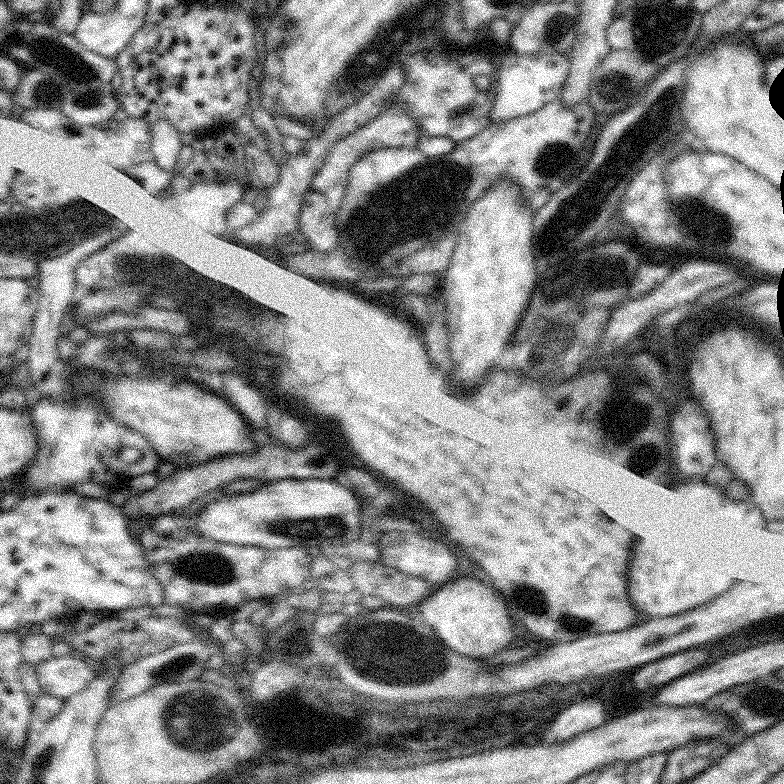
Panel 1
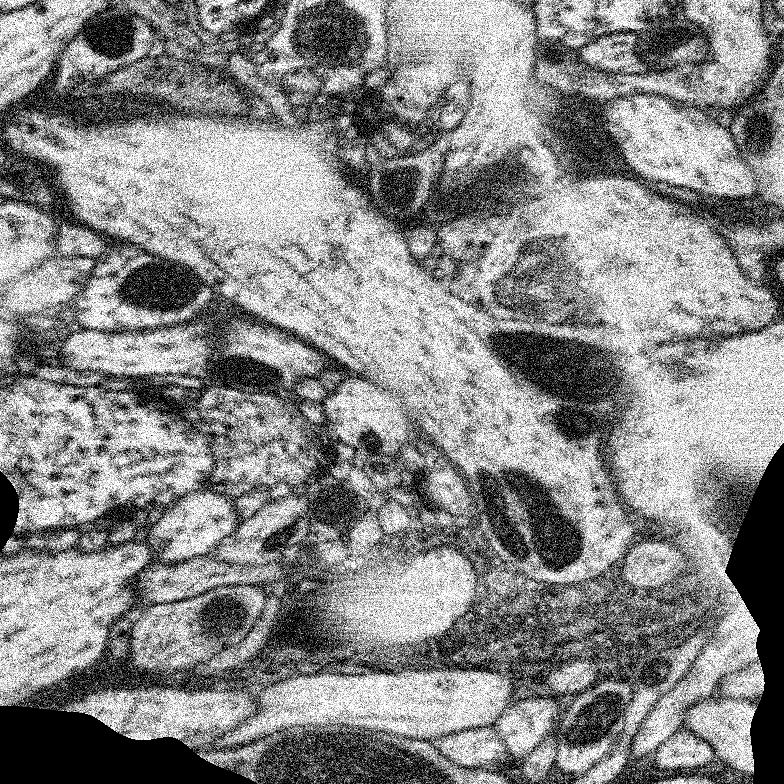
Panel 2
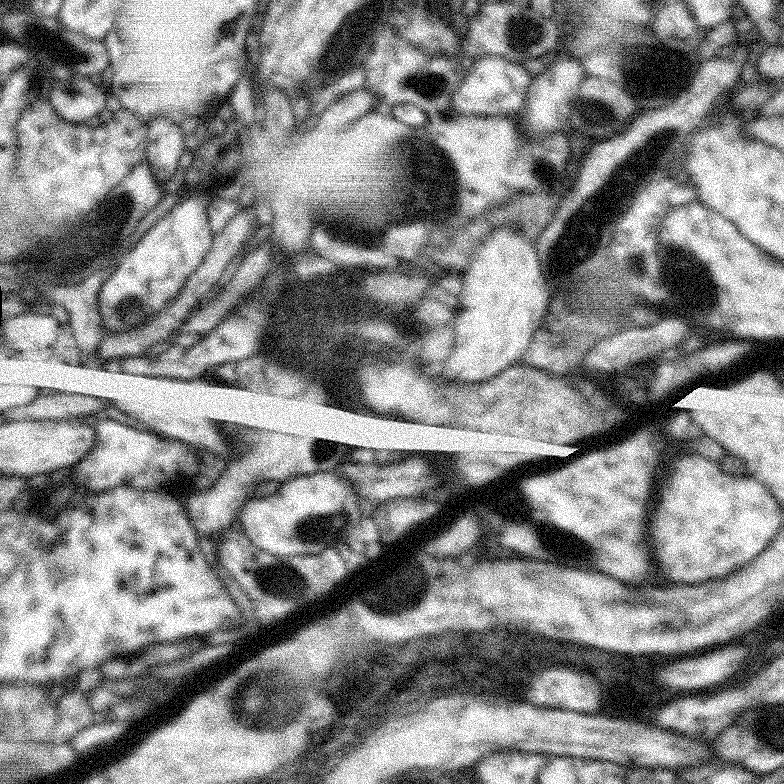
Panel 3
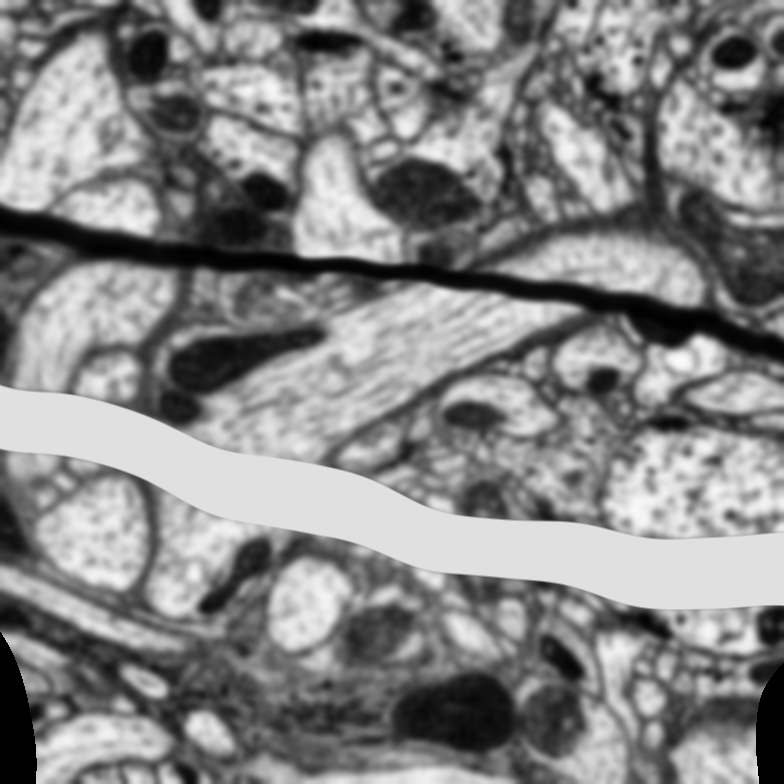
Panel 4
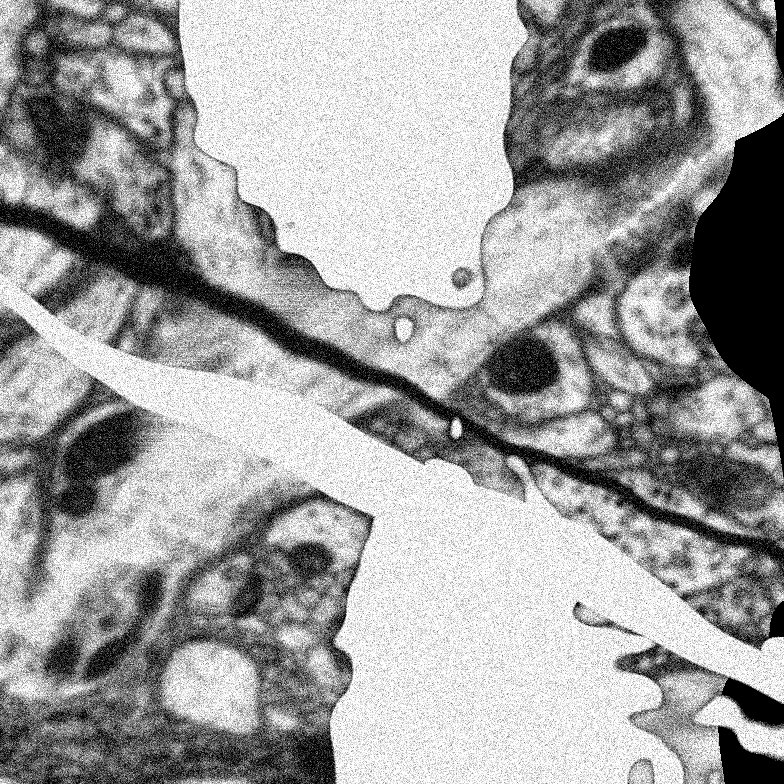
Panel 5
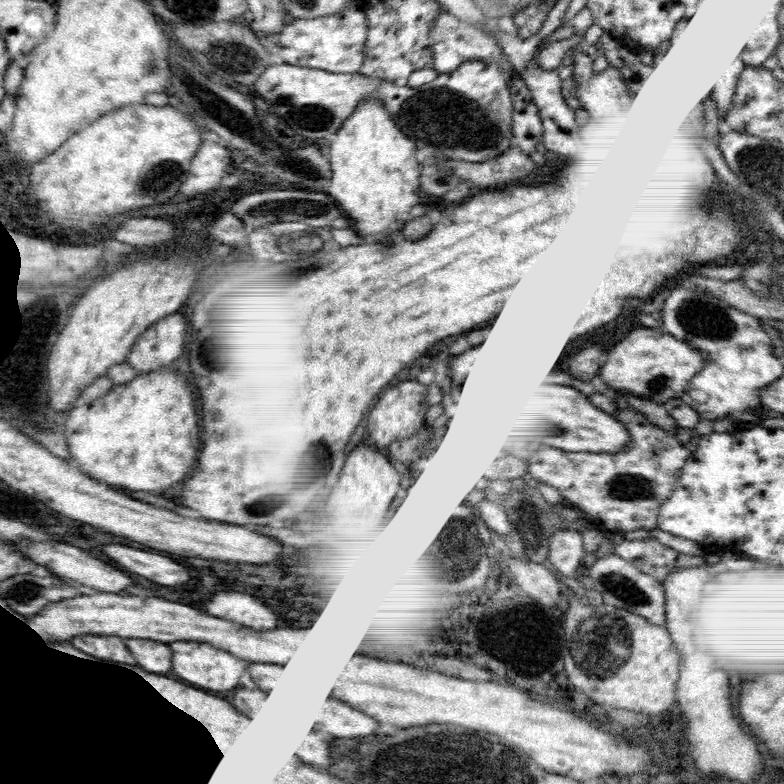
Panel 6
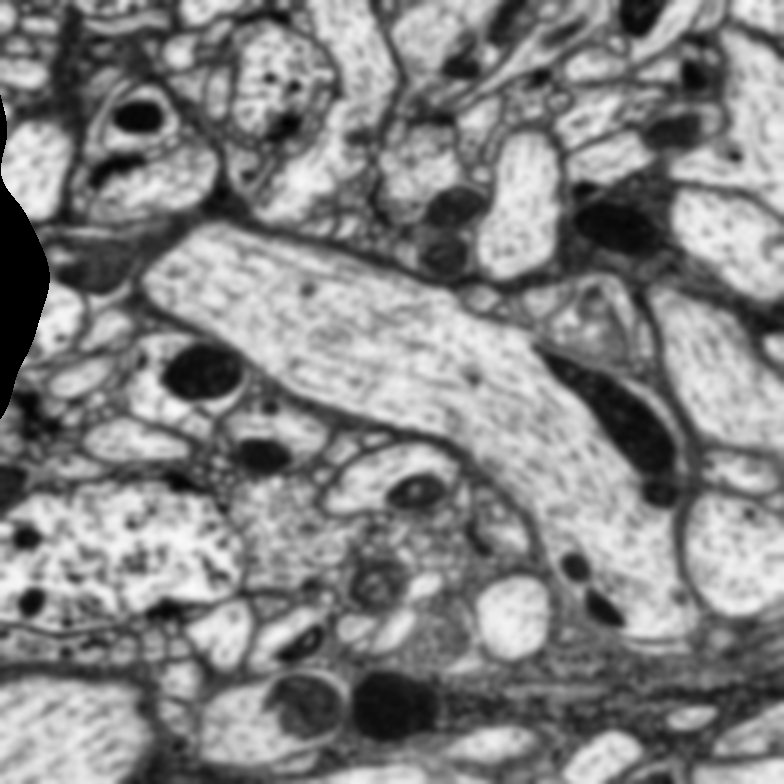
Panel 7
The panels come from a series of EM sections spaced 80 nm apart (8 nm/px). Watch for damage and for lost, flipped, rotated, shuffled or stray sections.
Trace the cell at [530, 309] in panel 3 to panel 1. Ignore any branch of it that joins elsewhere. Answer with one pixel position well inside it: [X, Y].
[490, 281]

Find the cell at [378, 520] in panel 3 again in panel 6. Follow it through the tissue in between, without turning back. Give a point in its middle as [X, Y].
[402, 411]

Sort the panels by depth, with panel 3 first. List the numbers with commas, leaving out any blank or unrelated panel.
3, 1, 6, 4, 7, 5, 2

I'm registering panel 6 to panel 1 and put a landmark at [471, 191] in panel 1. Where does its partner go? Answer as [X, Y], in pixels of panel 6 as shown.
[396, 122]

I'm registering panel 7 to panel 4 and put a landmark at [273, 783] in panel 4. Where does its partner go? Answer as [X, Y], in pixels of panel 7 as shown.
[529, 780]

